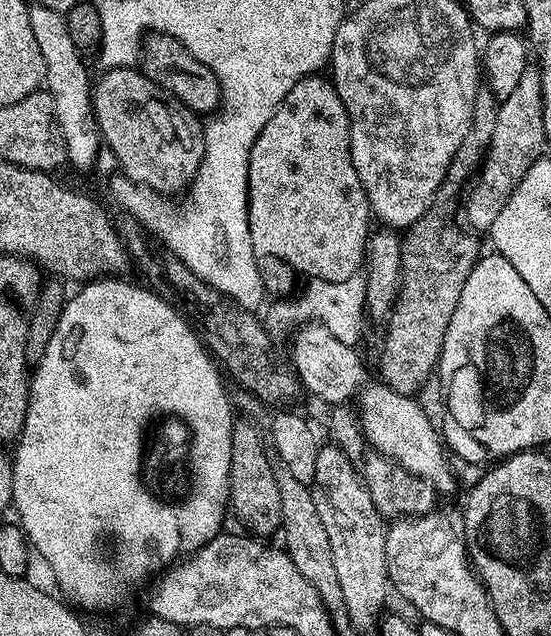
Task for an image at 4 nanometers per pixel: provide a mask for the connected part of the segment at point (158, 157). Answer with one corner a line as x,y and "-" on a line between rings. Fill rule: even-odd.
117,66
115,70
106,70
103,78
93,85
94,118
98,121
98,133
102,141
114,153
123,175
132,182
139,182
155,190
157,194
167,196
181,195
189,191
200,164
204,160
206,132
203,123
198,123
199,115
176,100
164,88
160,88
141,69
129,66

